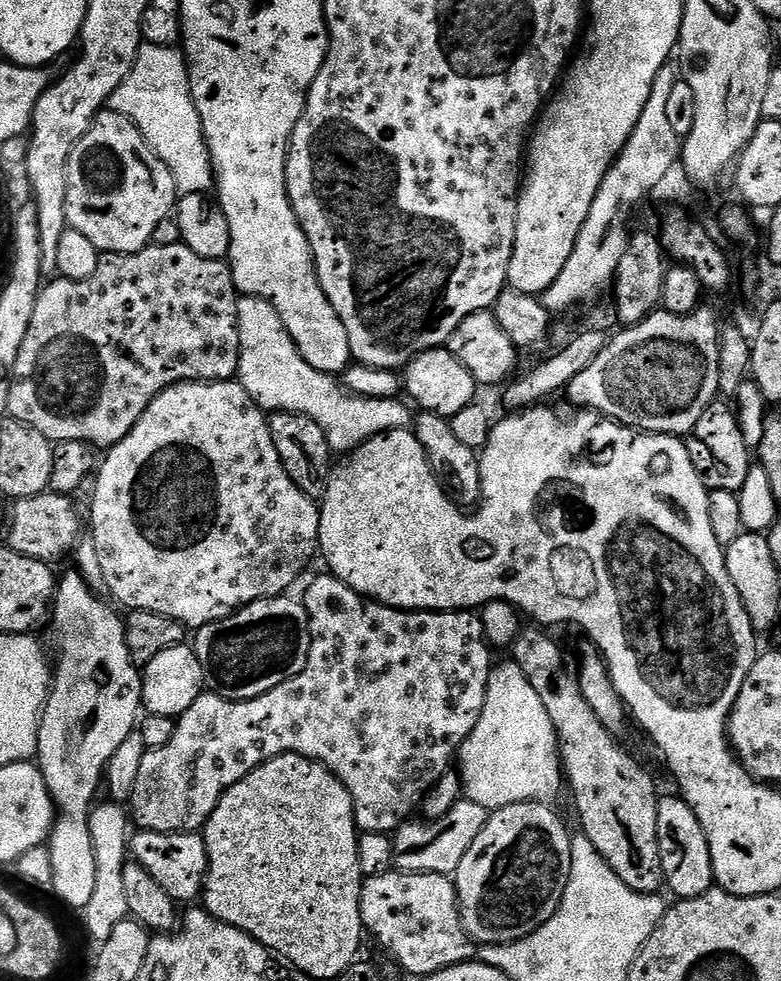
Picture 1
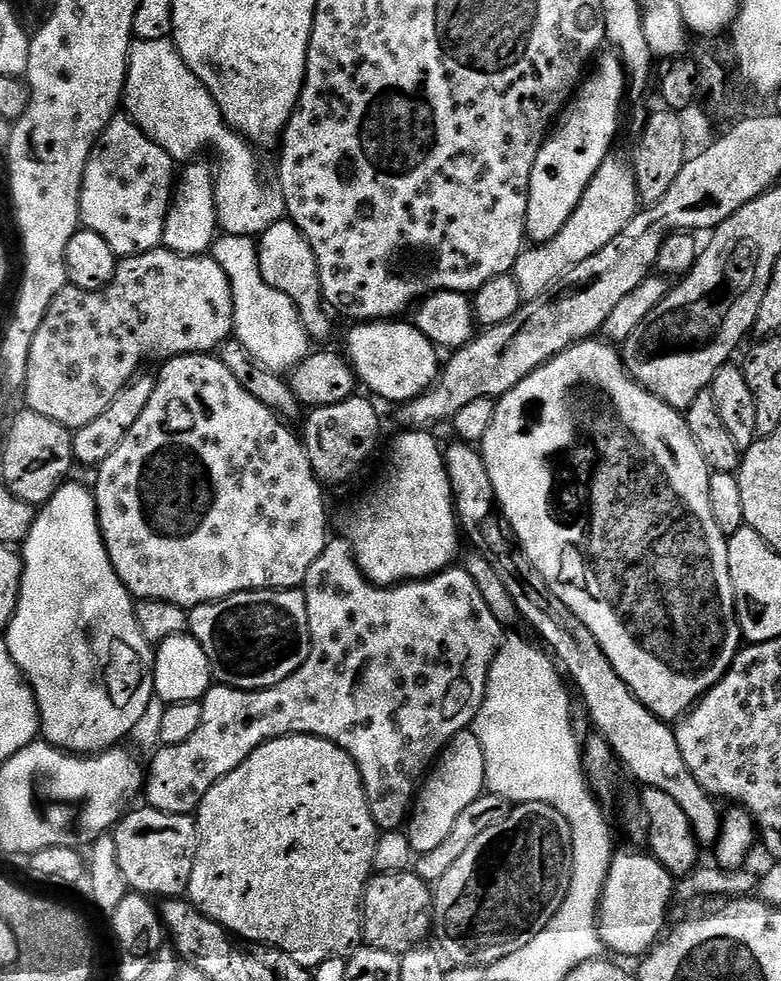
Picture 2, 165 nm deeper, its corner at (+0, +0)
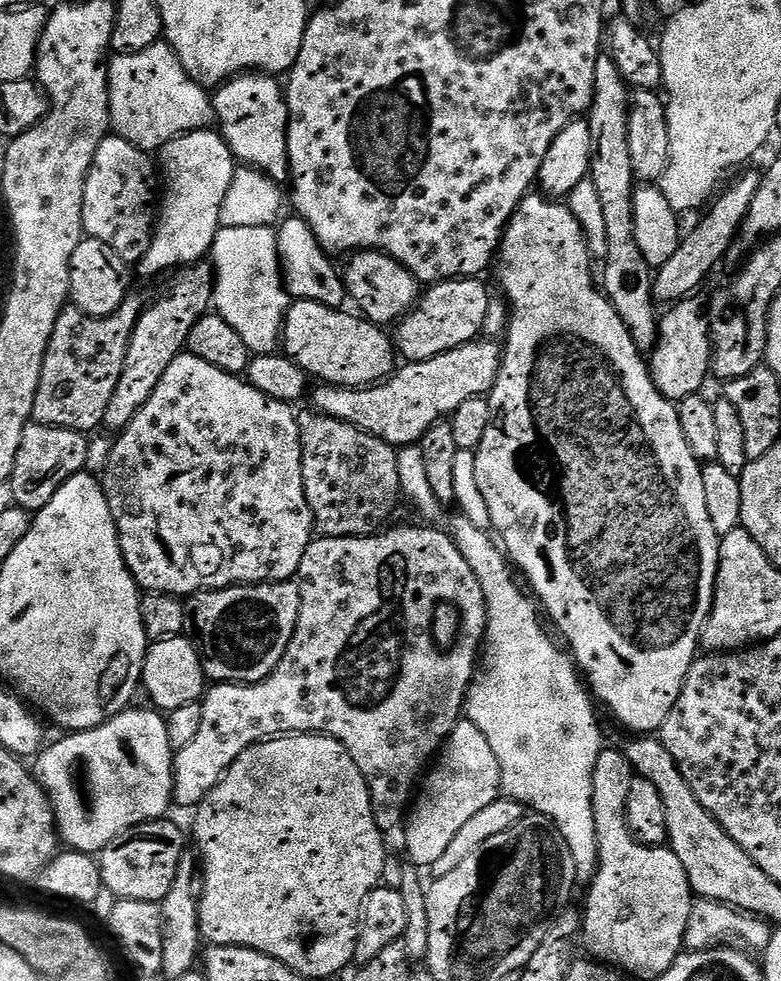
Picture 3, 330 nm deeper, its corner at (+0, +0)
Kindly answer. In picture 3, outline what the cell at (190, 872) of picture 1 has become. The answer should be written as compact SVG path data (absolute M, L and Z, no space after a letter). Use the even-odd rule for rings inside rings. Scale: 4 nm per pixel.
M168 818L147 820L115 836L100 853L98 867L104 887L121 900L160 904L172 892L180 859L184 856L184 832Z

